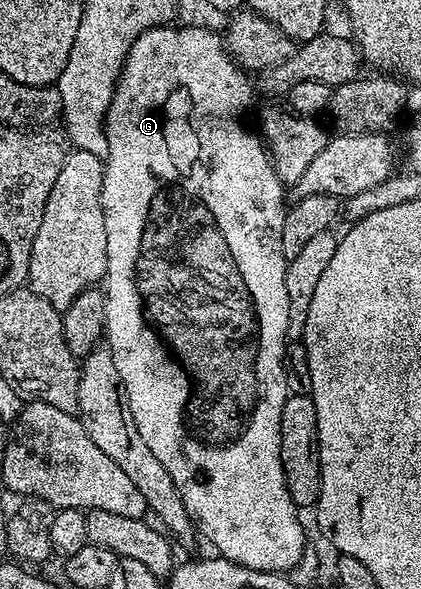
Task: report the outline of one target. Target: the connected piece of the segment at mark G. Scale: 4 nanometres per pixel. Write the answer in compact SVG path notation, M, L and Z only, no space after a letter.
M162 25L162 26L160 26L160 27L152 27L152 28L151 28L151 29L147 29L147 30L146 30L146 31L144 31L144 32L143 32L143 33L142 33L142 34L141 34L141 35L140 35L140 36L139 36L139 38L137 38L137 39L136 39L136 40L135 40L135 42L133 42L133 44L132 44L132 45L131 45L131 46L129 46L129 52L128 52L128 53L127 53L127 57L126 57L126 58L125 58L125 64L124 64L124 65L123 65L123 69L122 69L122 70L121 70L121 77L120 77L120 79L118 79L118 80L117 80L117 88L116 88L116 89L115 89L115 93L114 93L114 94L113 94L113 96L112 96L112 97L111 97L111 105L110 105L110 106L109 106L109 108L108 108L108 109L107 109L107 113L106 113L106 114L105 114L105 136L106 136L106 137L107 137L107 141L108 141L108 142L109 142L109 153L108 153L108 155L106 155L106 156L104 156L104 159L103 159L103 162L104 162L104 164L105 164L105 176L104 176L104 177L103 177L103 189L102 189L102 190L101 190L101 204L102 204L102 205L103 205L103 209L104 209L104 210L105 210L105 224L106 224L106 225L107 225L107 269L106 269L106 270L105 270L105 278L104 278L104 280L103 280L103 290L104 290L104 293L105 293L105 333L104 333L104 338L105 338L105 339L106 339L106 340L107 340L107 346L108 346L108 348L109 348L109 352L111 352L111 353L112 353L112 355L113 355L113 356L114 356L114 357L115 357L115 365L116 365L116 366L117 366L117 367L118 367L118 369L119 369L119 377L123 377L123 385L124 385L124 386L125 386L125 388L126 388L126 389L127 389L127 401L128 401L128 402L129 402L129 404L130 404L130 405L131 405L131 417L135 417L135 429L139 429L139 437L143 437L143 442L144 442L144 443L146 443L146 445L147 445L147 449L151 449L151 453L155 453L155 458L156 458L156 459L158 459L158 460L159 460L159 465L163 465L163 469L167 469L167 473L171 473L171 481L175 481L175 489L179 489L179 497L183 497L183 505L184 505L184 506L185 506L185 508L186 508L186 509L187 509L187 513L188 513L188 514L189 514L189 515L190 515L190 516L191 516L191 518L192 518L192 519L193 519L193 521L194 521L194 524L195 524L195 527L196 527L196 530L197 530L197 531L198 531L198 532L199 532L199 535L200 535L200 538L201 538L201 535L202 535L202 537L203 537L203 538L205 538L205 539L206 539L206 541L207 541L207 542L209 542L209 543L210 543L210 545L211 545L211 546L213 546L213 547L214 547L214 549L215 549L215 550L213 550L213 551L214 551L214 552L216 552L216 554L217 554L217 555L218 555L218 556L220 556L220 557L222 557L222 558L223 558L223 559L229 559L229 560L230 560L230 561L232 561L232 562L235 562L235 563L237 563L237 564L239 564L239 565L240 565L240 566L245 566L245 567L246 567L246 568L247 568L247 569L253 569L253 570L259 570L259 571L270 571L270 572L280 572L280 573L289 573L289 572L291 572L291 571L292 571L292 570L293 570L293 567L294 567L294 566L295 566L295 565L296 565L296 563L297 563L297 562L299 562L299 561L300 561L300 557L301 557L301 554L302 554L302 552L303 552L303 551L304 551L304 549L305 549L305 547L306 547L306 546L307 546L307 540L305 540L305 531L304 531L304 529L303 529L303 528L301 528L301 519L300 519L300 517L299 517L299 516L297 516L297 514L299 514L299 508L298 508L298 507L297 507L297 506L296 506L296 504L294 504L294 503L293 503L293 501L292 501L292 499L291 499L291 495L290 495L290 493L288 493L288 489L287 489L287 485L286 485L286 484L285 484L285 475L284 475L284 469L283 469L283 465L282 465L282 464L281 464L281 463L280 463L280 415L281 415L281 414L282 414L282 413L283 413L283 405L284 405L284 403L285 403L285 399L286 399L286 398L288 398L288 397L289 397L289 396L290 396L290 393L289 393L289 390L288 390L288 389L287 389L287 381L286 381L286 380L285 380L285 344L286 344L286 342L287 342L287 321L288 321L288 320L289 320L289 306L288 306L288 305L287 305L287 281L286 281L286 280L285 280L285 264L286 264L286 262L287 262L287 260L286 260L286 258L285 258L285 255L284 255L284 253L283 253L283 252L281 252L281 250L282 250L282 249L283 249L283 221L284 221L284 220L285 220L285 213L286 213L286 210L287 210L287 202L286 202L286 203L285 203L285 191L286 191L286 188L285 188L285 187L284 187L284 186L283 186L283 184L282 184L282 182L281 182L281 179L280 179L280 178L279 178L279 176L278 176L278 175L277 175L277 174L276 174L276 173L275 173L275 169L274 169L274 168L273 168L273 160L272 160L272 159L270 159L270 157L269 157L269 152L268 152L268 151L266 151L266 150L265 150L265 144L264 144L264 142L263 142L263 140L262 140L262 138L261 138L261 136L260 136L260 134L258 134L258 132L257 132L257 131L256 131L256 130L253 130L253 131L248 131L248 129L247 129L247 128L245 128L245 127L244 127L244 125L243 125L243 124L241 124L241 119L240 119L240 115L241 115L241 114L243 114L243 113L244 113L244 111L245 111L245 110L247 110L247 109L248 109L248 107L249 107L249 106L251 106L251 105L252 105L252 103L253 103L253 87L254 87L254 91L255 91L255 83L254 83L254 80L253 80L253 83L252 83L252 81L251 81L251 80L249 80L249 79L252 79L252 78L250 78L250 76L249 76L249 75L248 75L248 74L247 74L247 72L246 72L246 70L245 70L245 68L243 68L243 67L241 67L241 66L240 66L240 65L239 65L239 64L238 64L238 63L235 63L235 62L233 62L233 58L232 58L232 57L230 57L230 55L229 55L229 52L228 52L228 51L226 51L226 50L225 50L225 48L224 48L224 46L223 46L223 39L222 39L222 36L221 36L221 35L220 35L220 34L218 34L218 32L217 32L217 35L216 35L216 33L215 33L215 32L213 32L213 31L208 31L208 29L207 29L207 28L205 28L205 27L173 27L173 26L174 26L174 25Z

